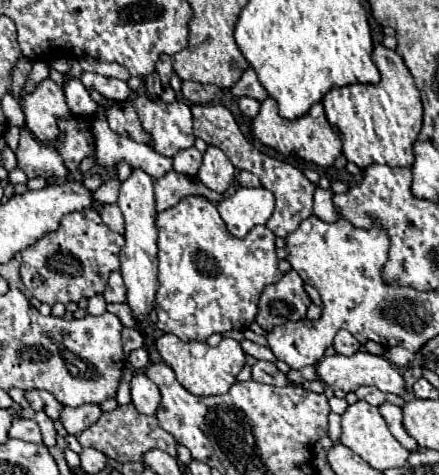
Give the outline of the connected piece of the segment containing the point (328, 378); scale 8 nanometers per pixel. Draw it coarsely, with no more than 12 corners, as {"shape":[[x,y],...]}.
{"shape":[[370,352],[324,356],[318,376],[352,392],[406,396],[402,372]]}

